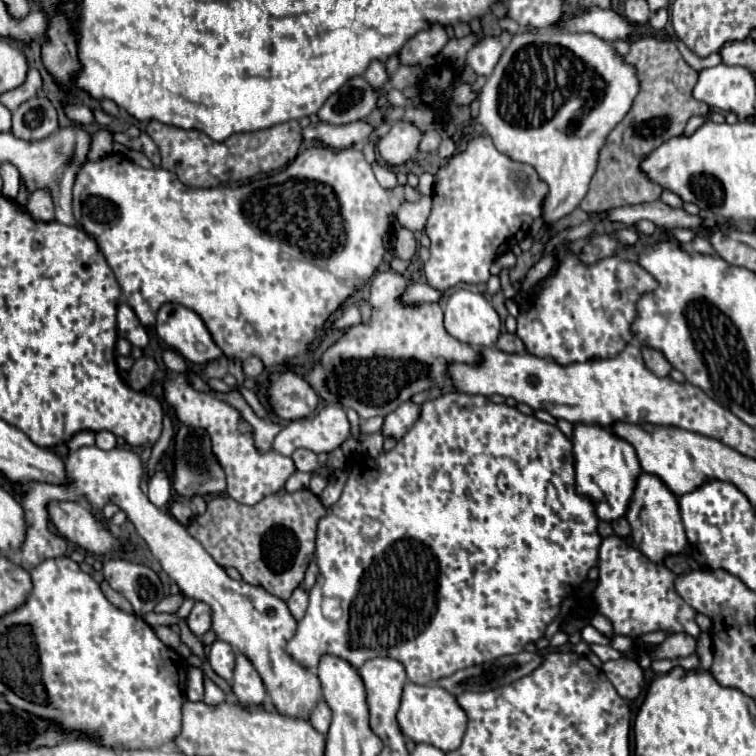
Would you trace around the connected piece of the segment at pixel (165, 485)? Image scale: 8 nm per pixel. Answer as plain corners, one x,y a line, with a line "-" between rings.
163,463
157,465
155,475
149,481
149,493
147,493
147,497
149,497
149,501
155,507
163,507
163,505
167,505
171,501
171,481
169,481
169,477
163,471

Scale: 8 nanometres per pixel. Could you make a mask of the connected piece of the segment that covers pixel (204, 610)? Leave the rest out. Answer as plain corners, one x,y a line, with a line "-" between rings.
197,601
193,611
187,617
187,623
189,623
189,629
197,637
201,637
205,631
211,629
211,607
207,603
203,603
203,601

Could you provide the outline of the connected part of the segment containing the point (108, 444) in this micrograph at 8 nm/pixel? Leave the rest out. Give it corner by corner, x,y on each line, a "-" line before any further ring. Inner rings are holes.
99,431
97,435
95,435
95,445
99,447
99,449
113,449
115,447
115,435
111,433
111,431

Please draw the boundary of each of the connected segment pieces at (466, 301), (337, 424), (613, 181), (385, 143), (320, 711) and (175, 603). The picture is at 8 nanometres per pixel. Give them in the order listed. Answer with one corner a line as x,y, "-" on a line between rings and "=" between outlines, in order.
469,289
455,291
445,305
445,329
457,341
469,347
495,345
501,329
499,315
491,303
=
321,407
307,423
287,423
273,441
273,449
291,455
295,449
311,449
315,453
331,453
349,437
349,421
339,407
=
643,37
631,43
631,51
625,59
637,67
641,91
635,97
635,103
629,109
629,113
607,135
607,141
599,153
599,165
591,179
589,193
579,205
583,211
589,213
657,201
663,189
659,189
659,185
647,181
647,177
639,173
639,161
647,153
651,153
651,149
657,149
663,141
681,135
691,115
709,113
709,107
703,101
693,99
691,95
691,89
697,81
697,71
691,65
687,65
675,43
=
395,121
387,135
379,139
379,153
391,165
403,165
417,153
417,145
423,137
423,131
409,121
=
319,701
319,705
313,709
309,723
311,723
317,731
327,733
329,725
331,725
331,709
327,707
327,703
325,703
325,701
=
180,591
177,595
170,595
160,601
155,609
154,612
157,613
174,613
176,612
181,604
184,601
184,594

